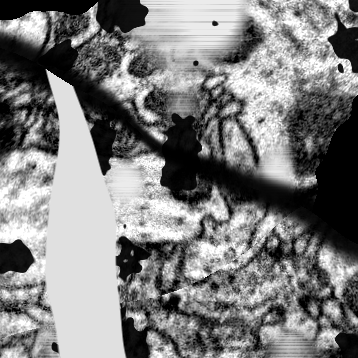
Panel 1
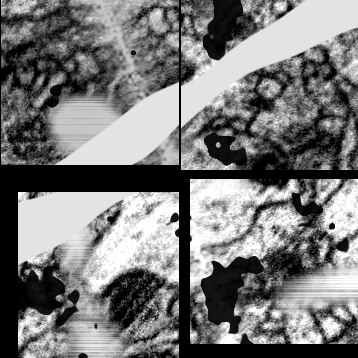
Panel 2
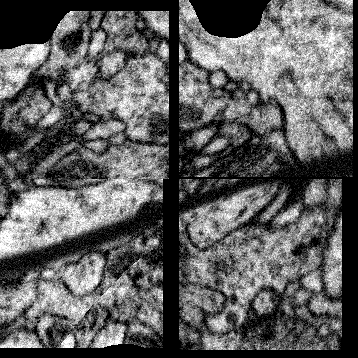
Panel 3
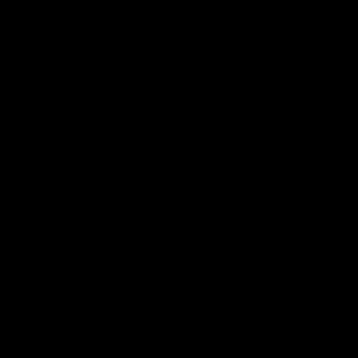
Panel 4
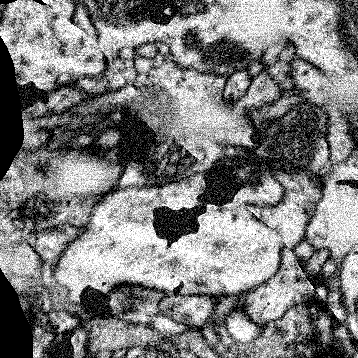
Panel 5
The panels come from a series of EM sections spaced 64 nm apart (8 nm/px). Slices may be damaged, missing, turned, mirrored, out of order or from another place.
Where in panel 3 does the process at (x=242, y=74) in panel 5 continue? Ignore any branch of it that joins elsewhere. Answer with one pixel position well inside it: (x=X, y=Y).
(x=197, y=140)

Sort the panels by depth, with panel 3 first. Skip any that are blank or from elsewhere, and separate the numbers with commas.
3, 1, 5, 2

